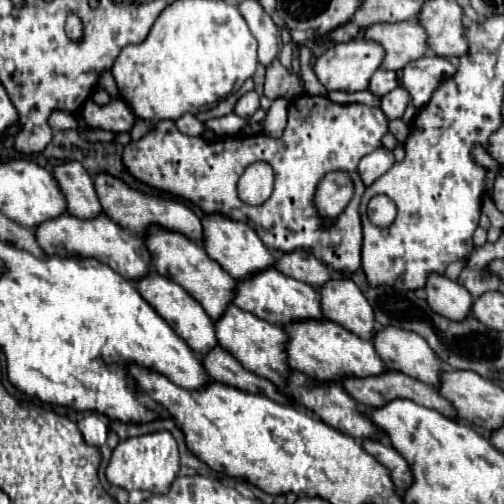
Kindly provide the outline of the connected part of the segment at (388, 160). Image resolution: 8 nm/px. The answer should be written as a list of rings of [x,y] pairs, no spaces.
[[[379,147],[377,151],[365,155],[359,163],[359,175],[361,175],[361,181],[365,183],[365,187],[369,187],[373,181],[377,181],[393,163],[395,163],[395,157],[385,147]]]

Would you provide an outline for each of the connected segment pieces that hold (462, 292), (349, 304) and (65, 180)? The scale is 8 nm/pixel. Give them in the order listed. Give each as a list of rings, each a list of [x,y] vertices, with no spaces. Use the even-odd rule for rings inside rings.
[[[431,275],[427,279],[425,291],[429,307],[451,321],[463,321],[473,307],[471,293],[445,275]]]
[[[331,279],[325,283],[321,287],[321,307],[329,321],[343,325],[361,339],[373,339],[375,311],[351,279]]]
[[[71,161],[55,167],[53,171],[63,195],[67,197],[67,211],[79,219],[91,219],[91,215],[99,215],[103,211],[91,175],[83,169],[81,163]]]

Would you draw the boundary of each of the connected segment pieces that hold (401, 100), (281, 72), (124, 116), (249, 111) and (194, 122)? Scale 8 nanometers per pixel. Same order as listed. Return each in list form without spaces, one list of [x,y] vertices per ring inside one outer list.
[[[399,85],[395,87],[395,91],[389,91],[387,95],[381,97],[381,109],[387,115],[387,119],[399,119],[403,117],[409,101],[411,101],[409,91]]]
[[[279,59],[273,61],[271,67],[267,67],[267,77],[265,77],[265,97],[267,99],[277,99],[277,97],[289,97],[289,101],[303,93],[303,85],[299,83],[299,77],[285,69]]]
[[[87,99],[87,103],[83,103],[81,107],[81,115],[91,127],[101,127],[113,133],[131,131],[131,127],[135,125],[135,113],[131,113],[131,109],[121,99],[111,99],[111,103],[105,107],[99,107],[91,99]]]
[[[249,91],[243,97],[239,97],[235,105],[235,115],[239,115],[241,119],[249,119],[257,109],[259,109],[259,95],[255,91]]]
[[[187,113],[187,115],[179,117],[175,123],[177,123],[179,131],[181,131],[181,133],[185,133],[185,135],[203,135],[203,131],[207,129],[207,127],[205,127],[205,123],[203,123],[203,121],[199,121],[199,119],[197,119],[195,115],[191,115],[191,113]]]

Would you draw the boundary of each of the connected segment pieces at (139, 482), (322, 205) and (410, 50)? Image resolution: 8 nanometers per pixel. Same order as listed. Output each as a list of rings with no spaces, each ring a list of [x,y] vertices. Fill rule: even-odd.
[[[157,431],[157,433],[121,441],[113,451],[113,457],[109,461],[105,475],[111,485],[123,487],[127,491],[141,489],[141,491],[149,491],[149,493],[167,493],[173,479],[177,477],[177,473],[179,473],[177,441],[169,431]]]
[[[334,171],[328,173],[323,179],[323,183],[318,185],[318,187],[317,197],[315,197],[317,209],[319,209],[323,219],[333,221],[337,215],[344,211],[347,203],[351,201],[353,183],[351,183],[347,173]]]
[[[419,21],[375,23],[367,27],[365,37],[383,45],[385,59],[381,69],[401,71],[407,63],[423,57],[429,51],[427,33]]]

